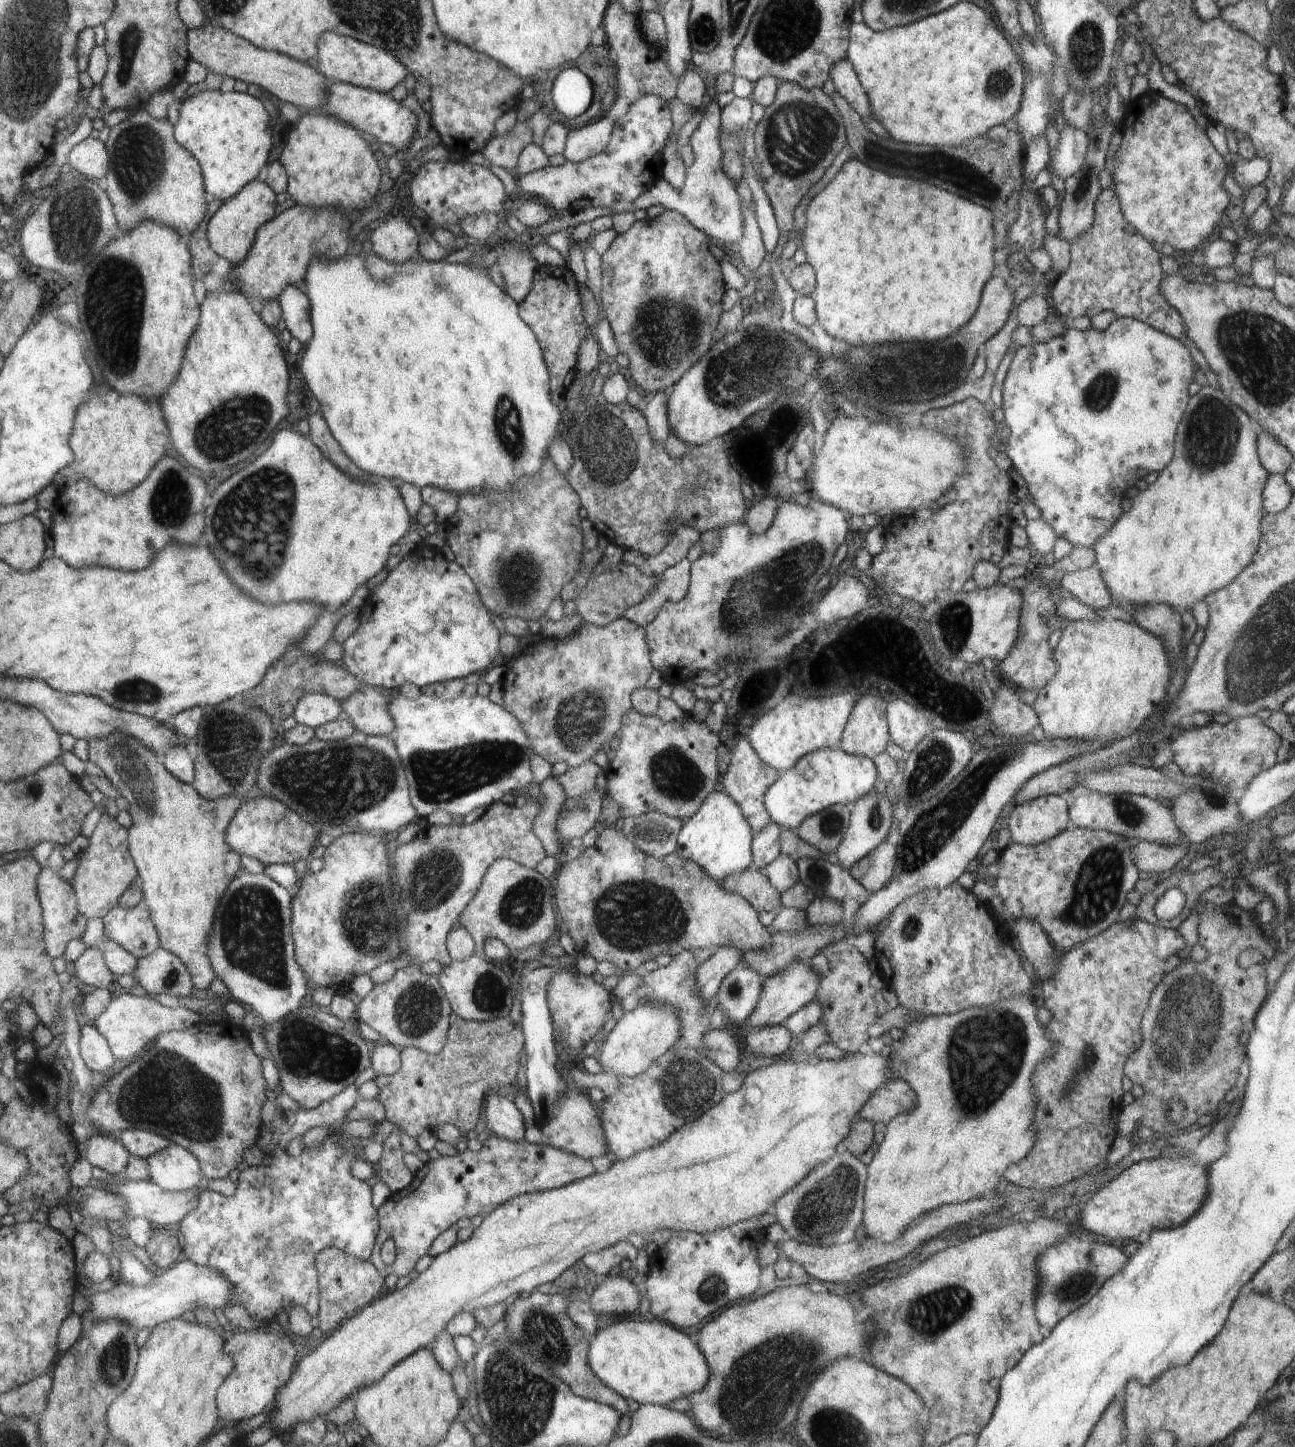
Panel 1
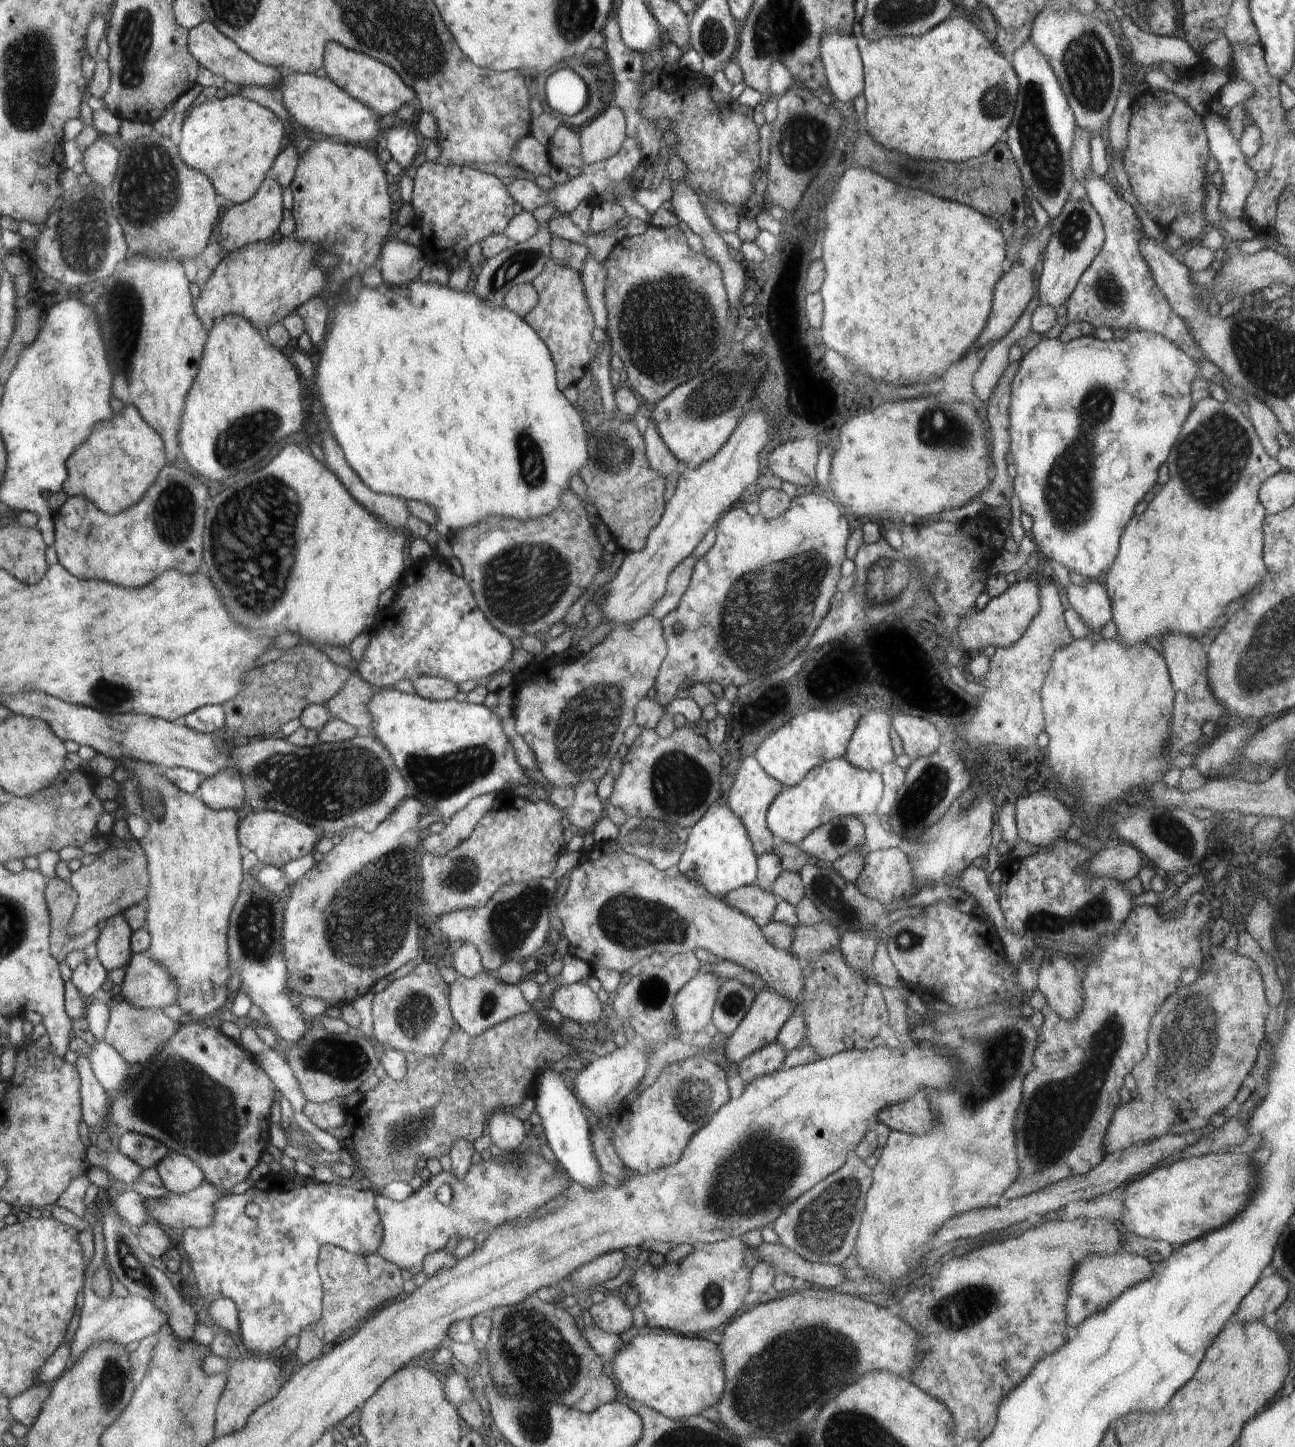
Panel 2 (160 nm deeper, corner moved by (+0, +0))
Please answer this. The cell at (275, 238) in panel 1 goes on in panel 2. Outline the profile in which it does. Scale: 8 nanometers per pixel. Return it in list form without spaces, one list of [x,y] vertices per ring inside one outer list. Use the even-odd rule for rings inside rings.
[[[278,236],[268,244],[256,242],[233,251],[221,261],[201,290],[196,302],[200,320],[208,316],[214,322],[220,316],[238,314],[254,322],[264,332],[274,322],[282,322],[292,310],[308,303],[314,296],[322,295],[328,283],[328,274],[316,264],[322,248],[299,240],[296,236]]]

